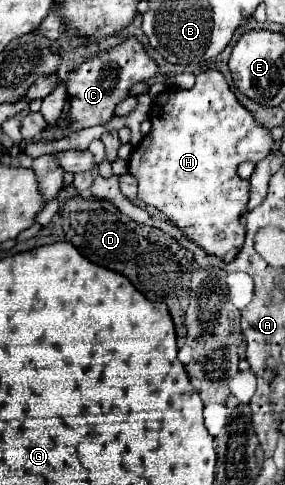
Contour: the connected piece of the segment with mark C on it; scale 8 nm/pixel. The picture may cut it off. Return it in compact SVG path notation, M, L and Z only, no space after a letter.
M134 37L126 39L122 45L110 49L110 51L104 51L104 53L92 57L90 61L82 63L74 73L68 75L68 95L70 95L70 111L66 115L68 127L62 135L54 133L50 139L56 141L56 139L70 137L72 133L86 129L86 127L106 125L110 121L110 117L114 115L114 107L128 97L128 89L134 83L150 79L156 73L158 73L156 63L146 55L142 43Z

